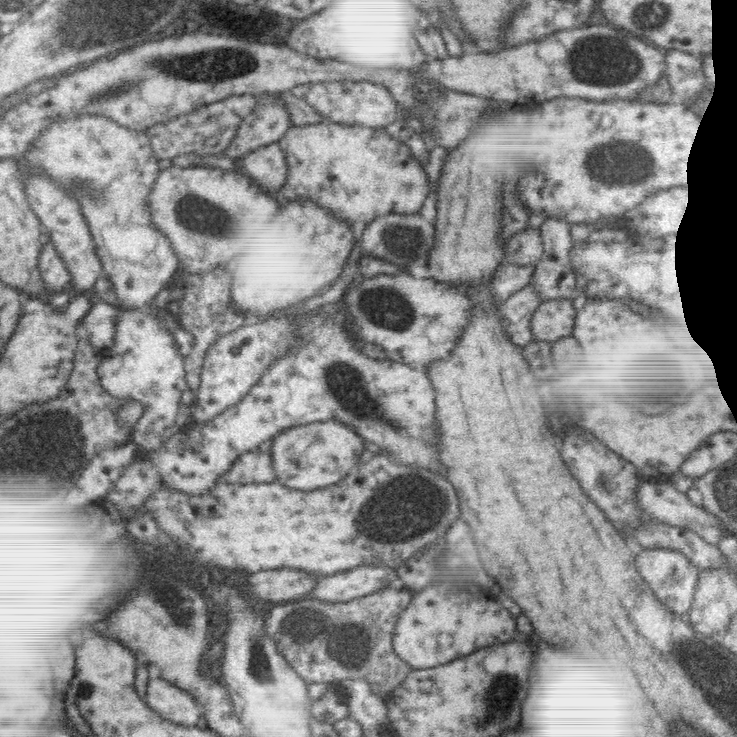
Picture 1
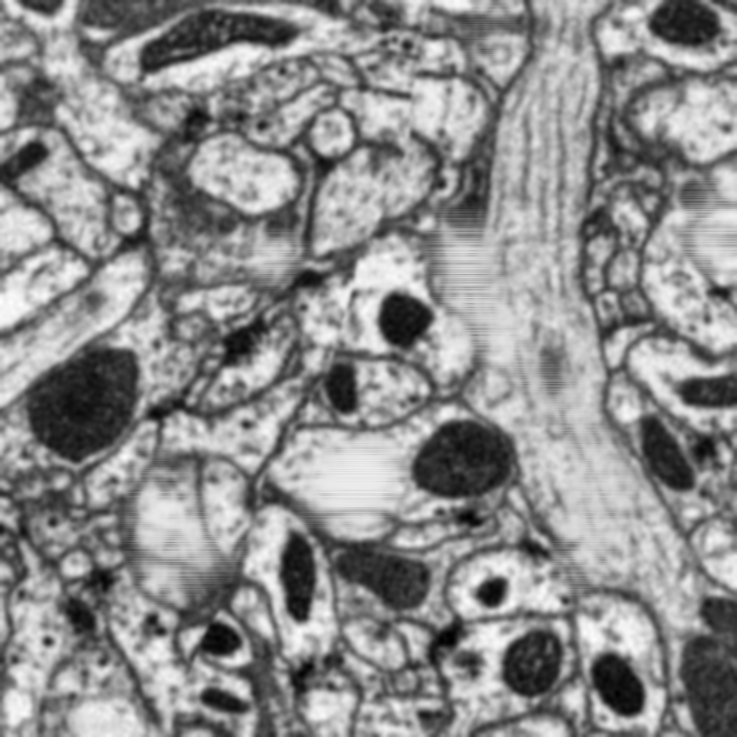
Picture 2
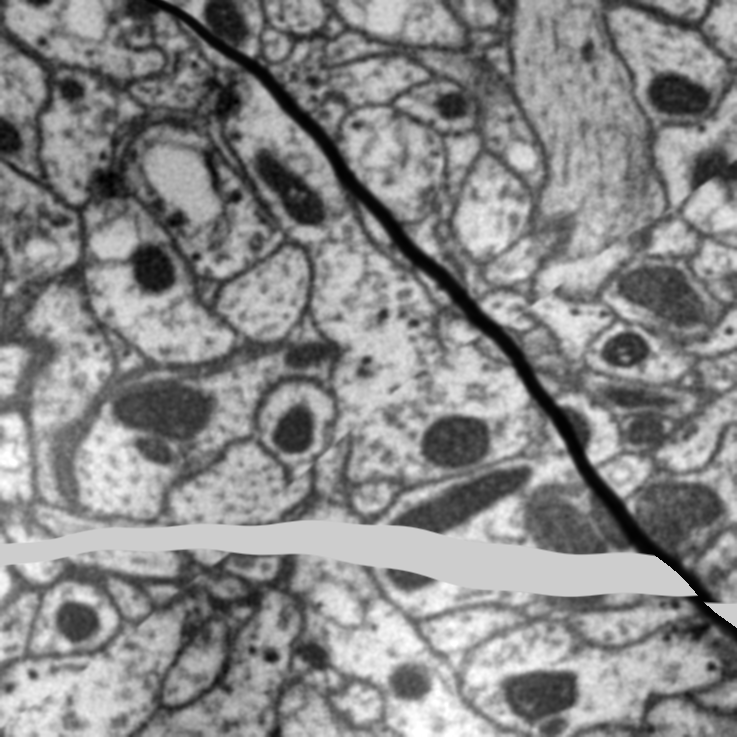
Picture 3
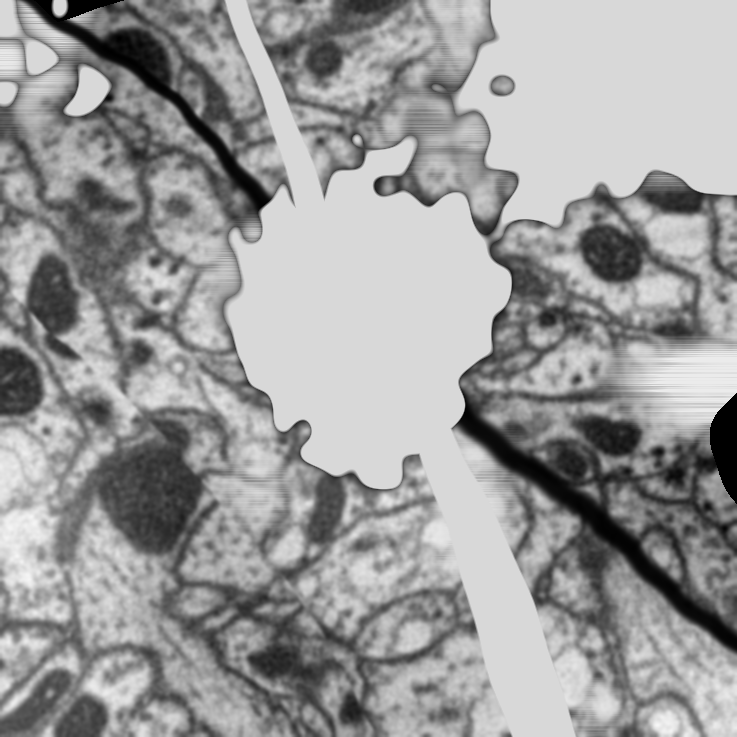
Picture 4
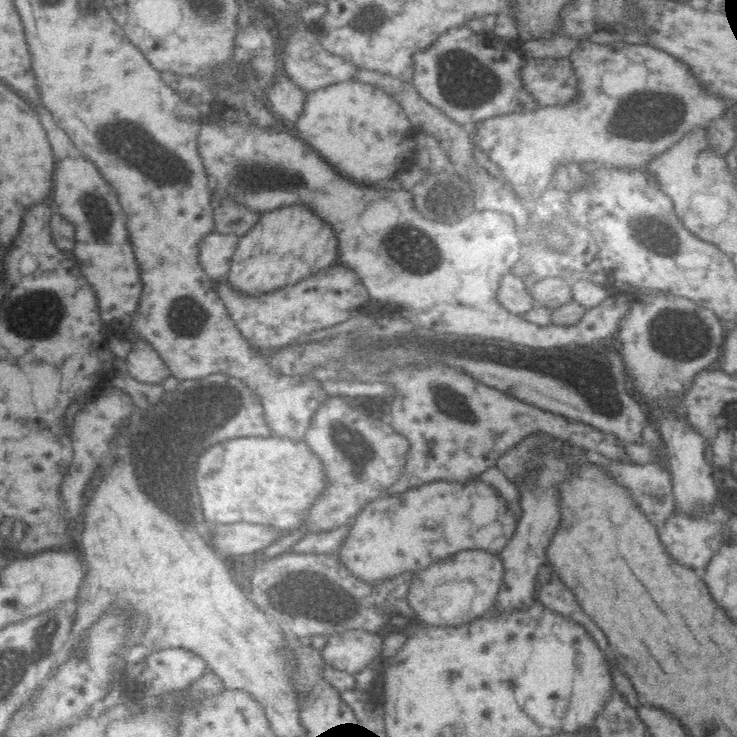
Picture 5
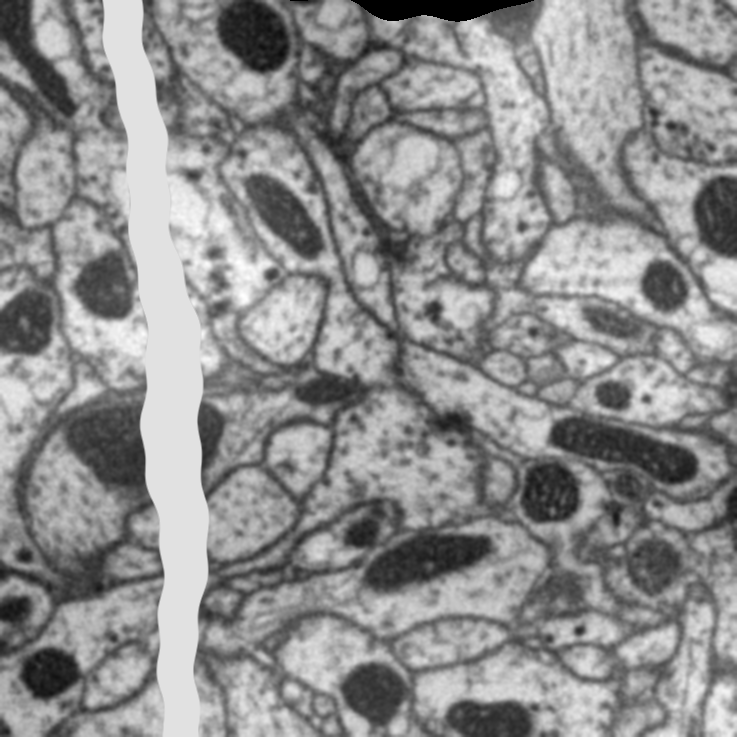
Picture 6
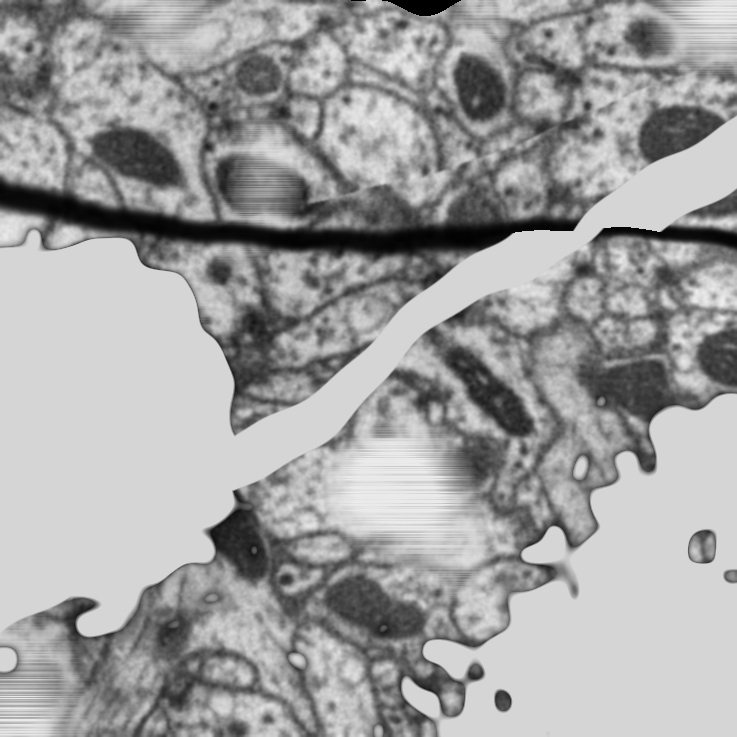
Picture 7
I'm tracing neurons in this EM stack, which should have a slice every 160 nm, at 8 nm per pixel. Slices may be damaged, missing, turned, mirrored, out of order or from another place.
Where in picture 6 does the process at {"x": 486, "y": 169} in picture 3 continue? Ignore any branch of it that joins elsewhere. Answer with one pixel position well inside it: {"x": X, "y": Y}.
{"x": 516, "y": 219}

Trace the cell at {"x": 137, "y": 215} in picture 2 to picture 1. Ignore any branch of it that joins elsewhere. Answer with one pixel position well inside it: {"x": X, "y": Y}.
{"x": 55, "y": 276}

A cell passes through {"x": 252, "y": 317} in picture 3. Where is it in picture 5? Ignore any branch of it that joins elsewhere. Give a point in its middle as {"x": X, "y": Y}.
{"x": 290, "y": 244}

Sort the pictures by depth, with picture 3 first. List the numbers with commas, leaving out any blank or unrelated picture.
3, 6, 4, 5, 7, 1, 2

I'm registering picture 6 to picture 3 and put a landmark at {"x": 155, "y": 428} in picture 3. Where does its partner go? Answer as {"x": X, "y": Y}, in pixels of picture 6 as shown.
{"x": 94, "y": 448}

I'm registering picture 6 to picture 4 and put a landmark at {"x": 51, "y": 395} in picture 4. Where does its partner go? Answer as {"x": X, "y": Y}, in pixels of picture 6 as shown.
{"x": 62, "y": 339}

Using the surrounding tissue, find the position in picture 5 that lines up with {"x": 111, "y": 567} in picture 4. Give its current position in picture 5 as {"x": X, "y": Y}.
{"x": 123, "y": 505}

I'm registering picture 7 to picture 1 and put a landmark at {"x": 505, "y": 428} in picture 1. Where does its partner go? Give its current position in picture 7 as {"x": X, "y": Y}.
{"x": 579, "y": 387}

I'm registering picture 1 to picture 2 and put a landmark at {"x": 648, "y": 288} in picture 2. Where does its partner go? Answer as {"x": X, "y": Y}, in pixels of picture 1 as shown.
{"x": 586, "y": 325}

